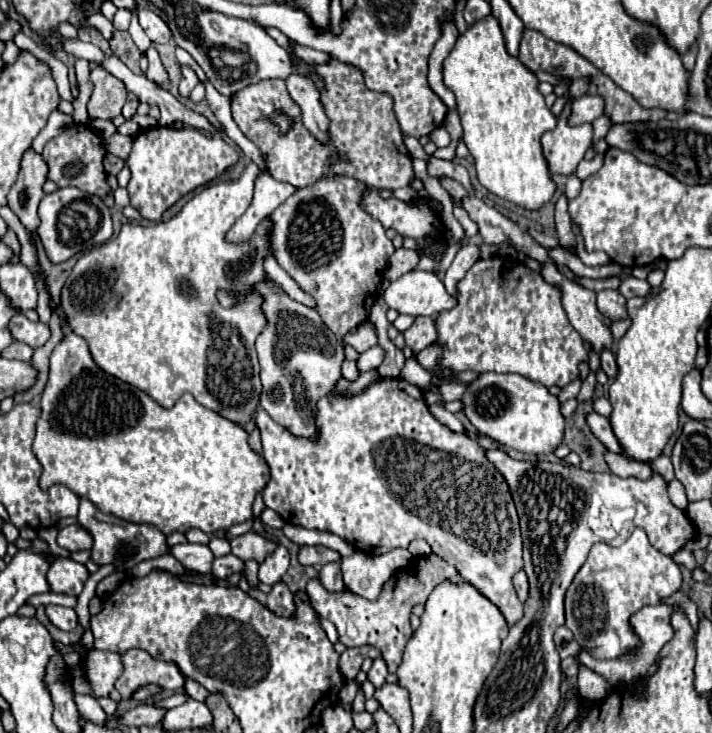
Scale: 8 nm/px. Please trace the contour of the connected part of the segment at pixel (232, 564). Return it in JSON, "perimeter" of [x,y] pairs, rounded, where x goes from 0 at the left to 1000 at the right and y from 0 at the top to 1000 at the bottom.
{"perimeter":[[[317,756],[312,761],[301,761],[301,772],[298,772],[298,783],[303,789],[317,789],[323,783],[334,783],[343,780],[343,767],[326,756]]]}

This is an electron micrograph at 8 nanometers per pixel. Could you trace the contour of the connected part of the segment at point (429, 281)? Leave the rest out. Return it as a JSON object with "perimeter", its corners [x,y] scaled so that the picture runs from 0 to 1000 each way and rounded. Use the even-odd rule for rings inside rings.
{"perimeter":[[[576,368],[553,382],[537,398],[537,409],[562,428],[576,431],[610,431],[640,415],[640,407],[626,398],[621,382],[596,368]]]}

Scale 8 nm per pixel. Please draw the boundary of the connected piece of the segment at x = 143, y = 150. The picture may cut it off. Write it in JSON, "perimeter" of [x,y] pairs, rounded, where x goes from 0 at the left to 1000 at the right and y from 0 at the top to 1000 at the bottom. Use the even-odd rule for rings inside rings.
{"perimeter":[[[242,172],[197,177],[197,183],[188,188],[183,216],[177,218],[185,232],[185,243],[180,248],[183,281],[188,281],[202,297],[219,303],[256,267],[275,259],[278,254],[287,254],[287,248],[298,248],[331,221],[334,207],[309,186],[298,188],[281,177],[247,177]]]}

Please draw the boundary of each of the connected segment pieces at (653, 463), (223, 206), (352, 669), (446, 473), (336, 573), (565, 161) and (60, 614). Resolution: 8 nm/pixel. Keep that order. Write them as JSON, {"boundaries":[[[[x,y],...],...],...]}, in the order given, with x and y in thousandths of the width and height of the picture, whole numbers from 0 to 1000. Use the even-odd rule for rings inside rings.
{"boundaries":[[[[927,619],[921,628],[913,628],[910,630],[910,636],[916,638],[916,644],[921,644],[921,647],[927,647],[935,658],[941,658],[941,655],[947,655],[947,641],[944,641],[944,630],[941,630],[941,625],[938,622],[933,622],[933,619]]],[[[351,221],[343,229],[334,248],[315,248],[315,251],[287,256],[236,303],[222,303],[216,308],[174,306],[163,325],[129,338],[124,347],[118,347],[107,357],[104,368],[98,371],[87,393],[87,407],[84,407],[84,417],[96,434],[98,447],[124,467],[132,494],[146,508],[202,532],[230,557],[242,557],[242,551],[258,535],[267,535],[284,554],[298,557],[301,562],[340,581],[351,573],[365,543],[365,498],[357,477],[357,464],[371,447],[371,428],[365,426],[368,409],[365,404],[351,401],[337,417],[329,417],[323,423],[309,420],[303,409],[303,393],[343,396],[354,390],[360,382],[368,382],[374,377],[368,366],[368,352],[376,347],[376,327],[371,327],[371,311],[376,311],[376,297],[362,308],[354,327],[340,333],[323,333],[315,327],[315,319],[320,317],[320,311],[351,281],[360,240],[362,240],[362,226]],[[101,377],[135,377],[135,382],[140,382],[140,404],[129,404],[129,409],[101,409]],[[250,404],[253,404],[253,417],[242,417],[244,407]],[[301,434],[323,447],[331,447],[340,461],[340,472],[346,477],[348,502],[351,502],[340,508],[340,529],[292,529],[289,527],[289,497],[292,497],[289,477],[298,469]]],[[[506,881],[506,884],[497,884],[497,887],[486,887],[480,892],[480,900],[486,900],[486,909],[480,906],[478,900],[478,917],[486,928],[497,928],[500,920],[506,917],[506,909],[514,898],[528,898],[534,895],[534,889],[528,889],[528,884],[517,884],[517,881]]],[[[537,516],[528,524],[522,524],[522,529],[511,532],[503,540],[494,543],[449,543],[447,546],[447,565],[444,565],[444,595],[441,598],[421,598],[413,595],[404,584],[393,581],[390,576],[385,576],[376,562],[371,562],[371,557],[360,559],[360,581],[365,584],[368,592],[368,619],[371,628],[379,636],[379,647],[382,655],[374,660],[374,666],[368,668],[368,679],[371,688],[376,693],[382,693],[385,698],[390,698],[396,704],[399,712],[404,715],[419,715],[424,720],[435,720],[435,723],[458,723],[466,726],[483,737],[489,737],[500,750],[517,753],[517,756],[542,756],[553,748],[573,748],[573,742],[584,734],[593,734],[604,742],[607,753],[615,756],[618,761],[624,761],[629,769],[640,772],[640,778],[646,780],[646,786],[652,791],[657,791],[660,797],[666,797],[674,808],[680,808],[680,813],[685,813],[708,838],[711,849],[719,854],[725,851],[725,846],[730,846],[733,840],[733,821],[725,813],[725,805],[719,799],[719,786],[733,775],[733,731],[730,731],[730,718],[728,718],[728,701],[725,701],[725,690],[713,666],[713,658],[708,655],[708,649],[697,641],[697,636],[683,625],[683,614],[660,600],[652,592],[640,592],[632,584],[626,584],[624,578],[618,578],[601,559],[601,551],[596,546],[596,538],[590,529],[562,518],[562,516]]],[[[458,769],[449,775],[447,791],[461,808],[483,808],[483,794],[478,791],[478,769]]],[[[798,134],[798,145],[787,156],[784,172],[761,186],[761,207],[770,221],[772,237],[806,237],[812,221],[831,199],[831,169],[806,175],[795,169],[795,161],[801,158],[801,142],[803,136]]],[[[67,824],[65,827],[65,840],[70,843],[70,849],[90,859],[90,862],[98,862],[110,854],[110,846],[107,846],[107,835],[104,829],[90,829],[90,827],[79,827],[79,824]]]]}

